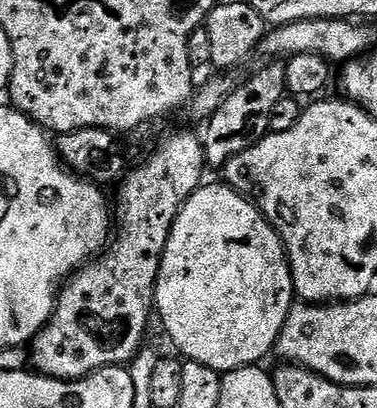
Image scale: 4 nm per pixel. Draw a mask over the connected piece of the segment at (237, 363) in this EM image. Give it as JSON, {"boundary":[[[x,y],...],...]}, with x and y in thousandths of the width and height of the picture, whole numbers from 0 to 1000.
{"boundary":[[[546,446],[515,468],[446,574],[408,743],[432,809],[472,850],[469,870],[531,887],[531,897],[552,897],[581,917],[692,895],[695,880],[729,860],[753,779],[764,779],[764,760],[785,743],[780,694],[759,605],[671,488],[589,446]]]}

